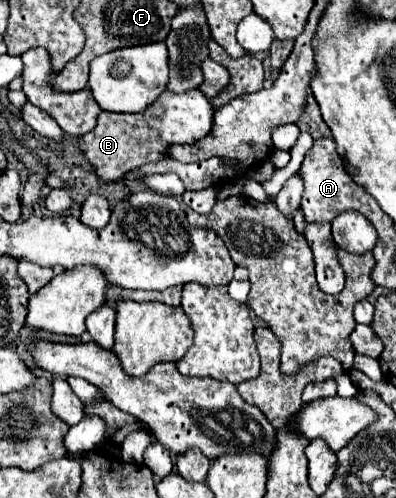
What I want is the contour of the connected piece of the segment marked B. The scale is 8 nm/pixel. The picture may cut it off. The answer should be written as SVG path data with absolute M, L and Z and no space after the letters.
M187 90L181 94L163 92L163 96L159 96L159 100L155 100L155 104L151 104L145 112L139 112L139 114L101 112L97 116L97 126L91 132L87 132L85 136L79 136L77 144L79 144L79 150L83 152L83 156L89 160L89 164L95 168L99 182L101 184L113 184L123 174L131 172L137 166L161 160L169 146L173 146L173 144L195 144L197 140L207 136L207 132L211 130L211 124L213 124L213 112L215 110L213 110L211 102L199 90Z

